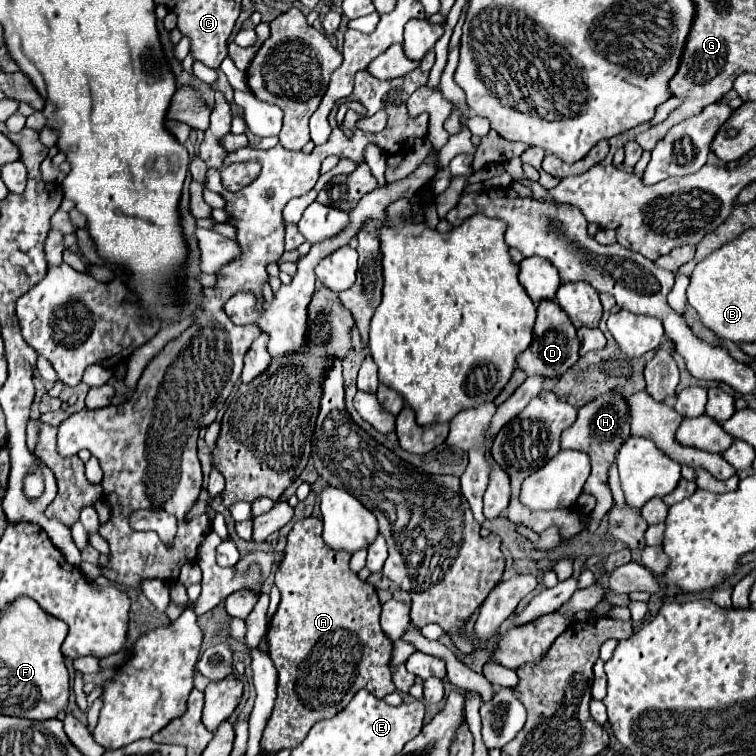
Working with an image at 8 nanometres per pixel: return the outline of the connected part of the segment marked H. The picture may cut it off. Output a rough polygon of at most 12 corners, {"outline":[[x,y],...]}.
{"outline":[[608,392],[578,410],[562,448],[592,460],[584,492],[596,532],[612,506],[608,468],[630,434],[626,402]]}

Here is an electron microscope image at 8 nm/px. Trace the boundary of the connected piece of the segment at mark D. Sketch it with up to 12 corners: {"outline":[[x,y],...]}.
{"outline":[[542,300],[532,344],[516,366],[556,378],[578,360],[568,314]]}

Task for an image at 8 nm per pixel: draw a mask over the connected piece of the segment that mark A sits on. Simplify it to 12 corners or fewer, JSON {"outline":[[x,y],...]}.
{"outline":[[296,522],[266,634],[264,752],[396,690],[378,594]]}

